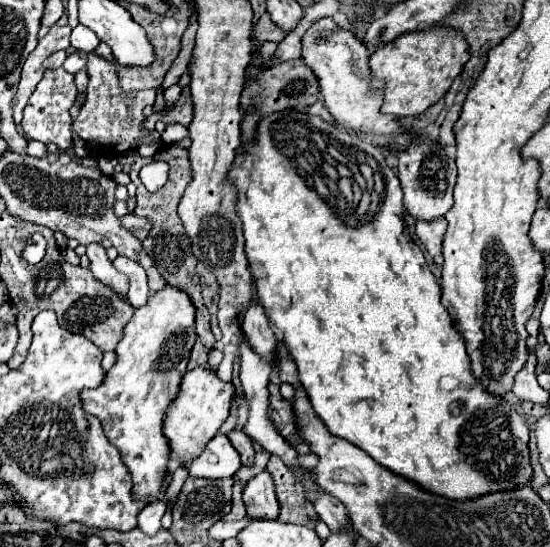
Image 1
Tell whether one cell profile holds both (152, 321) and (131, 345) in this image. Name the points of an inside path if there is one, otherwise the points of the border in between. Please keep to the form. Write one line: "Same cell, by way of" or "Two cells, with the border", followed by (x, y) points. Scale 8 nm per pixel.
Same cell, by way of (146, 336)

